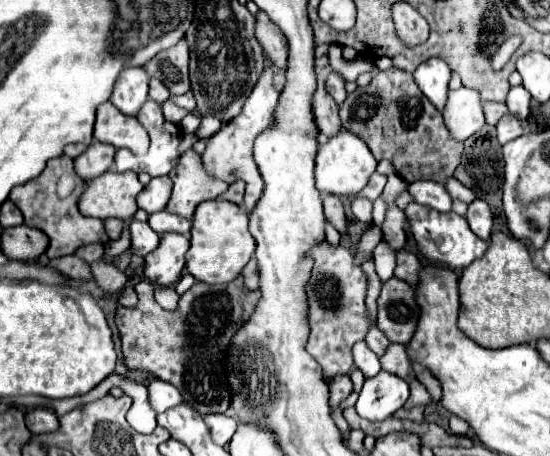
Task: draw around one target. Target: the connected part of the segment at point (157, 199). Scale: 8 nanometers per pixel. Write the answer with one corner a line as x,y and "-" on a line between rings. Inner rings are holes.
169,176
151,178
151,182
137,196
139,208
143,208
149,214
155,210
163,210
167,206
169,196
171,196
171,188
173,188
173,182

